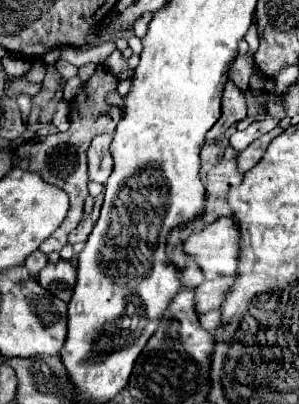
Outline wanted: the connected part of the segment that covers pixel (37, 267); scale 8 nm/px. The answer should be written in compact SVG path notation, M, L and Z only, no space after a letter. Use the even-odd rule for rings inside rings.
M40 250L32 252L32 254L26 258L26 262L24 262L24 266L28 268L28 272L32 272L32 276L38 276L38 272L40 272L46 264L48 264L48 260L46 260L46 256L44 256Z

